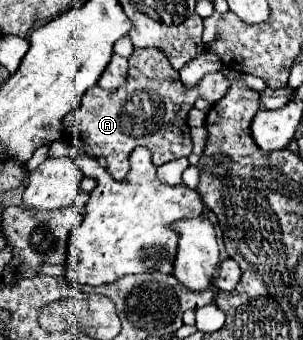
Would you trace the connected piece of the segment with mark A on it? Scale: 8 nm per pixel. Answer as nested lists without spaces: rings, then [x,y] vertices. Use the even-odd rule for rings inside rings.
[[[134,49],[130,55],[128,83],[114,93],[102,91],[94,85],[80,99],[80,105],[64,117],[64,129],[66,125],[72,127],[82,139],[82,153],[88,153],[88,157],[104,157],[110,175],[120,181],[128,173],[128,155],[138,145],[152,149],[154,165],[188,157],[192,153],[188,111],[194,107],[198,97],[204,97],[210,103],[220,101],[224,91],[228,91],[228,85],[230,81],[220,73],[208,73],[194,89],[184,89],[178,73],[162,53],[156,53],[156,49]],[[154,127],[158,129],[154,131]]]

